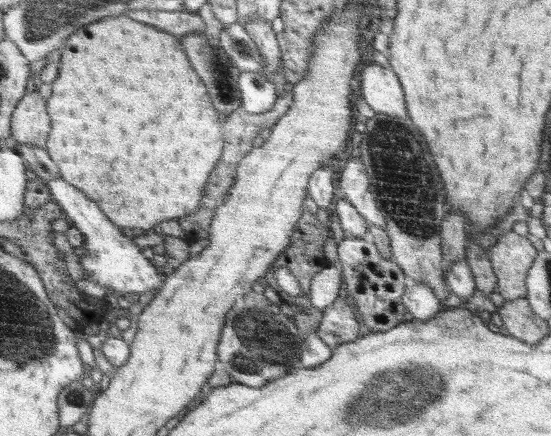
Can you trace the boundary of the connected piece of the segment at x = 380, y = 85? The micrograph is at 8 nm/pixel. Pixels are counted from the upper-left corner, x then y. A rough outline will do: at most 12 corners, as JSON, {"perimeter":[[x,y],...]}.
{"perimeter":[[390,66],[361,71],[362,100],[376,114],[406,116]]}

